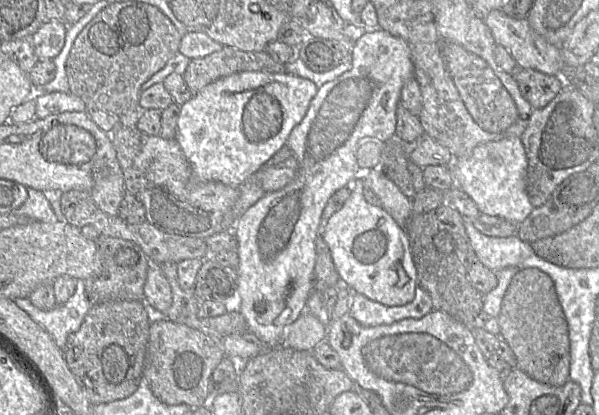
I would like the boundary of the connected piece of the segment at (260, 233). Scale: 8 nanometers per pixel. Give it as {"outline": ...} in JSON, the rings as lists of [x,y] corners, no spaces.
{"outline":[[[364,26],[366,33],[350,48],[352,68],[318,88],[303,120],[291,131],[286,145],[298,163],[294,179],[285,187],[267,192],[236,222],[233,233],[238,241],[239,265],[236,269],[236,298],[231,308],[237,308],[246,320],[248,331],[271,348],[283,347],[288,326],[306,311],[312,292],[316,261],[316,239],[322,212],[329,198],[340,188],[351,186],[361,175],[356,149],[365,138],[385,142],[396,135],[397,106],[403,85],[414,77],[414,65],[406,41],[375,27]]]}

